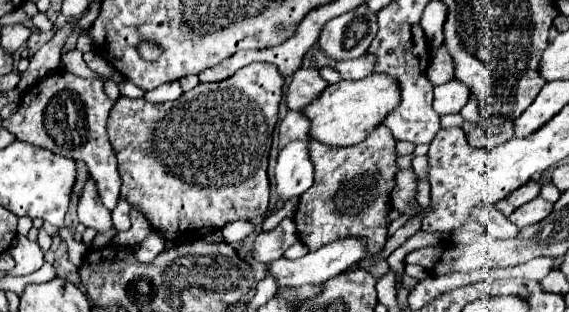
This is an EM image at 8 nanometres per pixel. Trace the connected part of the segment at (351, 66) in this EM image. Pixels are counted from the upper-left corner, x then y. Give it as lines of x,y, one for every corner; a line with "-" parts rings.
314,52
314,62
316,62
316,68
322,68
322,66
332,66
336,68
342,78
346,80
360,80
368,74
372,74
374,70
374,62
376,62
376,56
370,56
370,54
364,54
356,60
342,60
342,62
336,62
336,60
326,60
326,56
322,56
322,52

